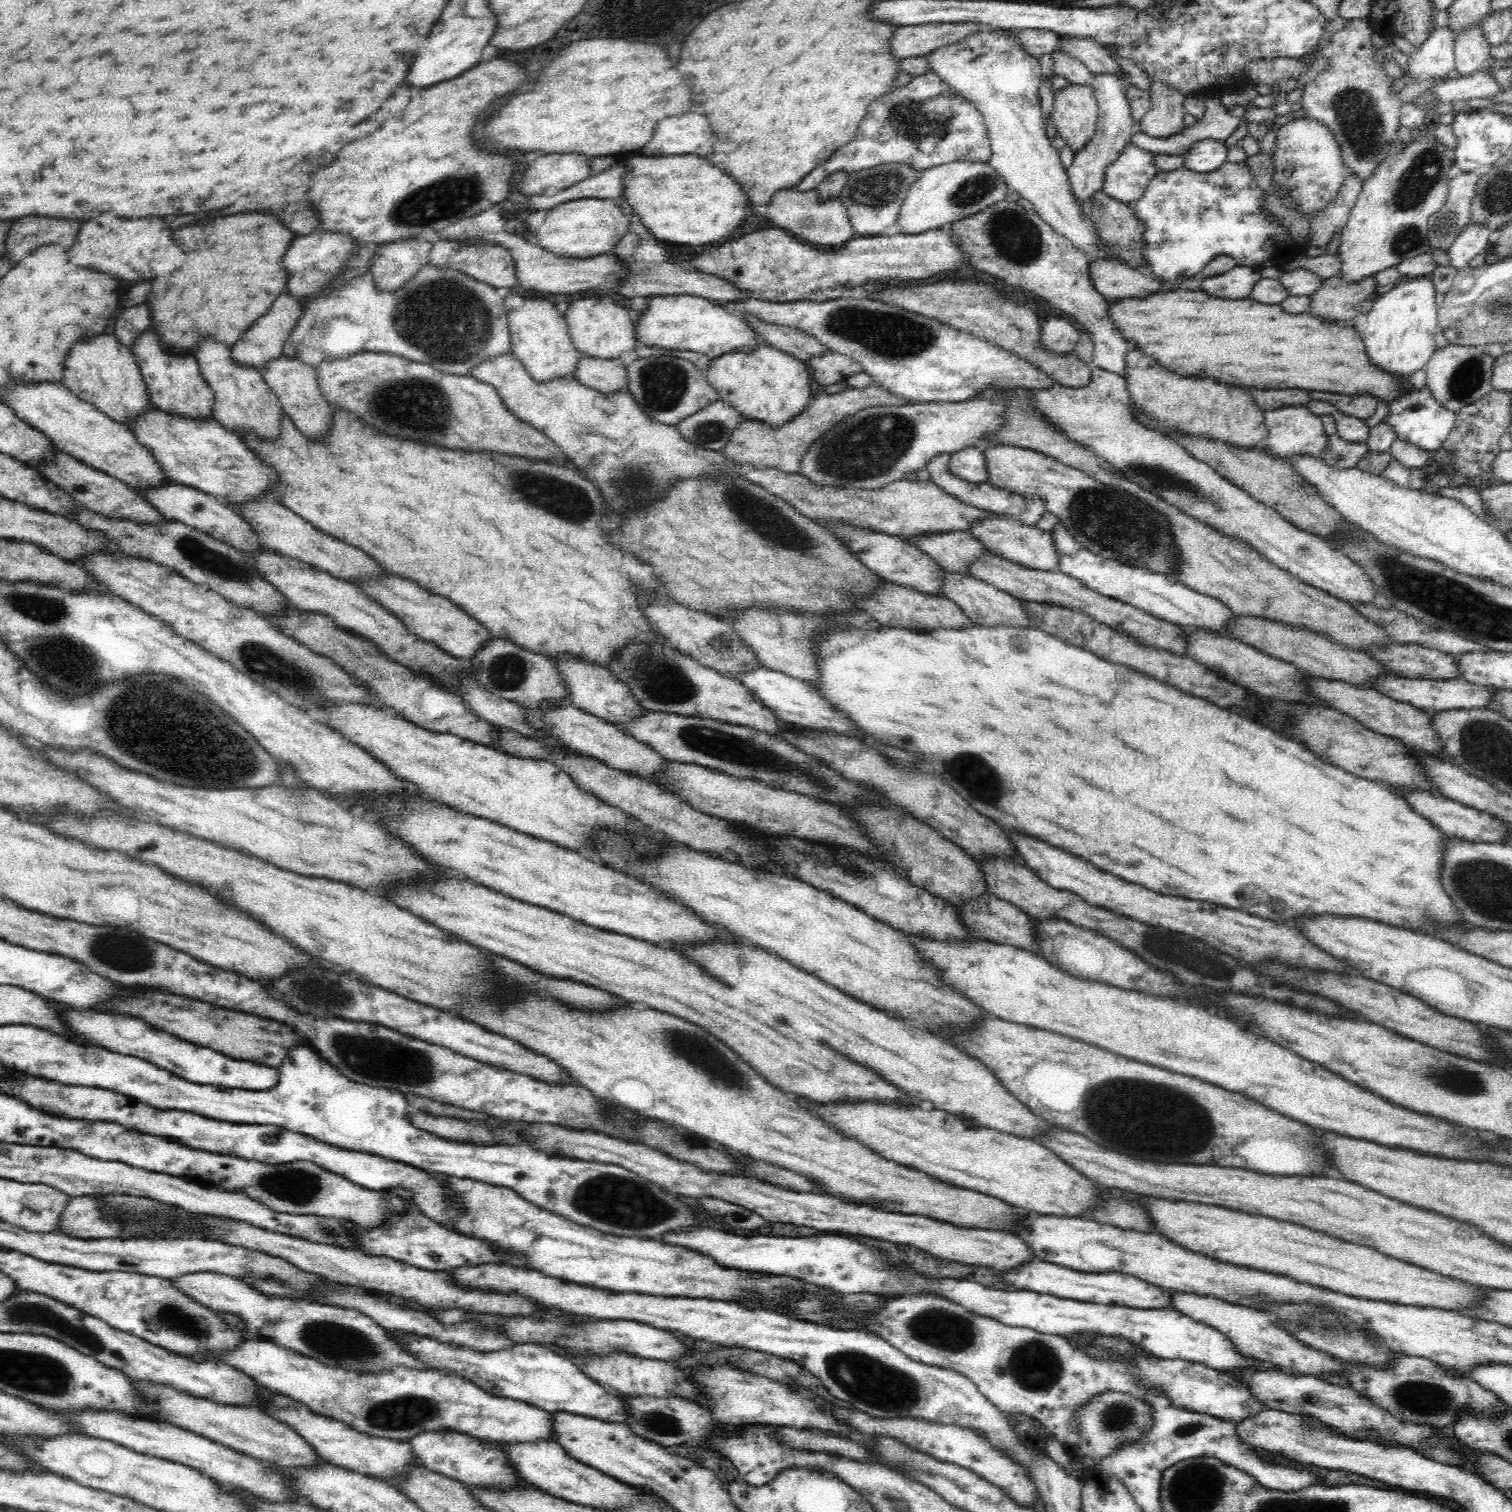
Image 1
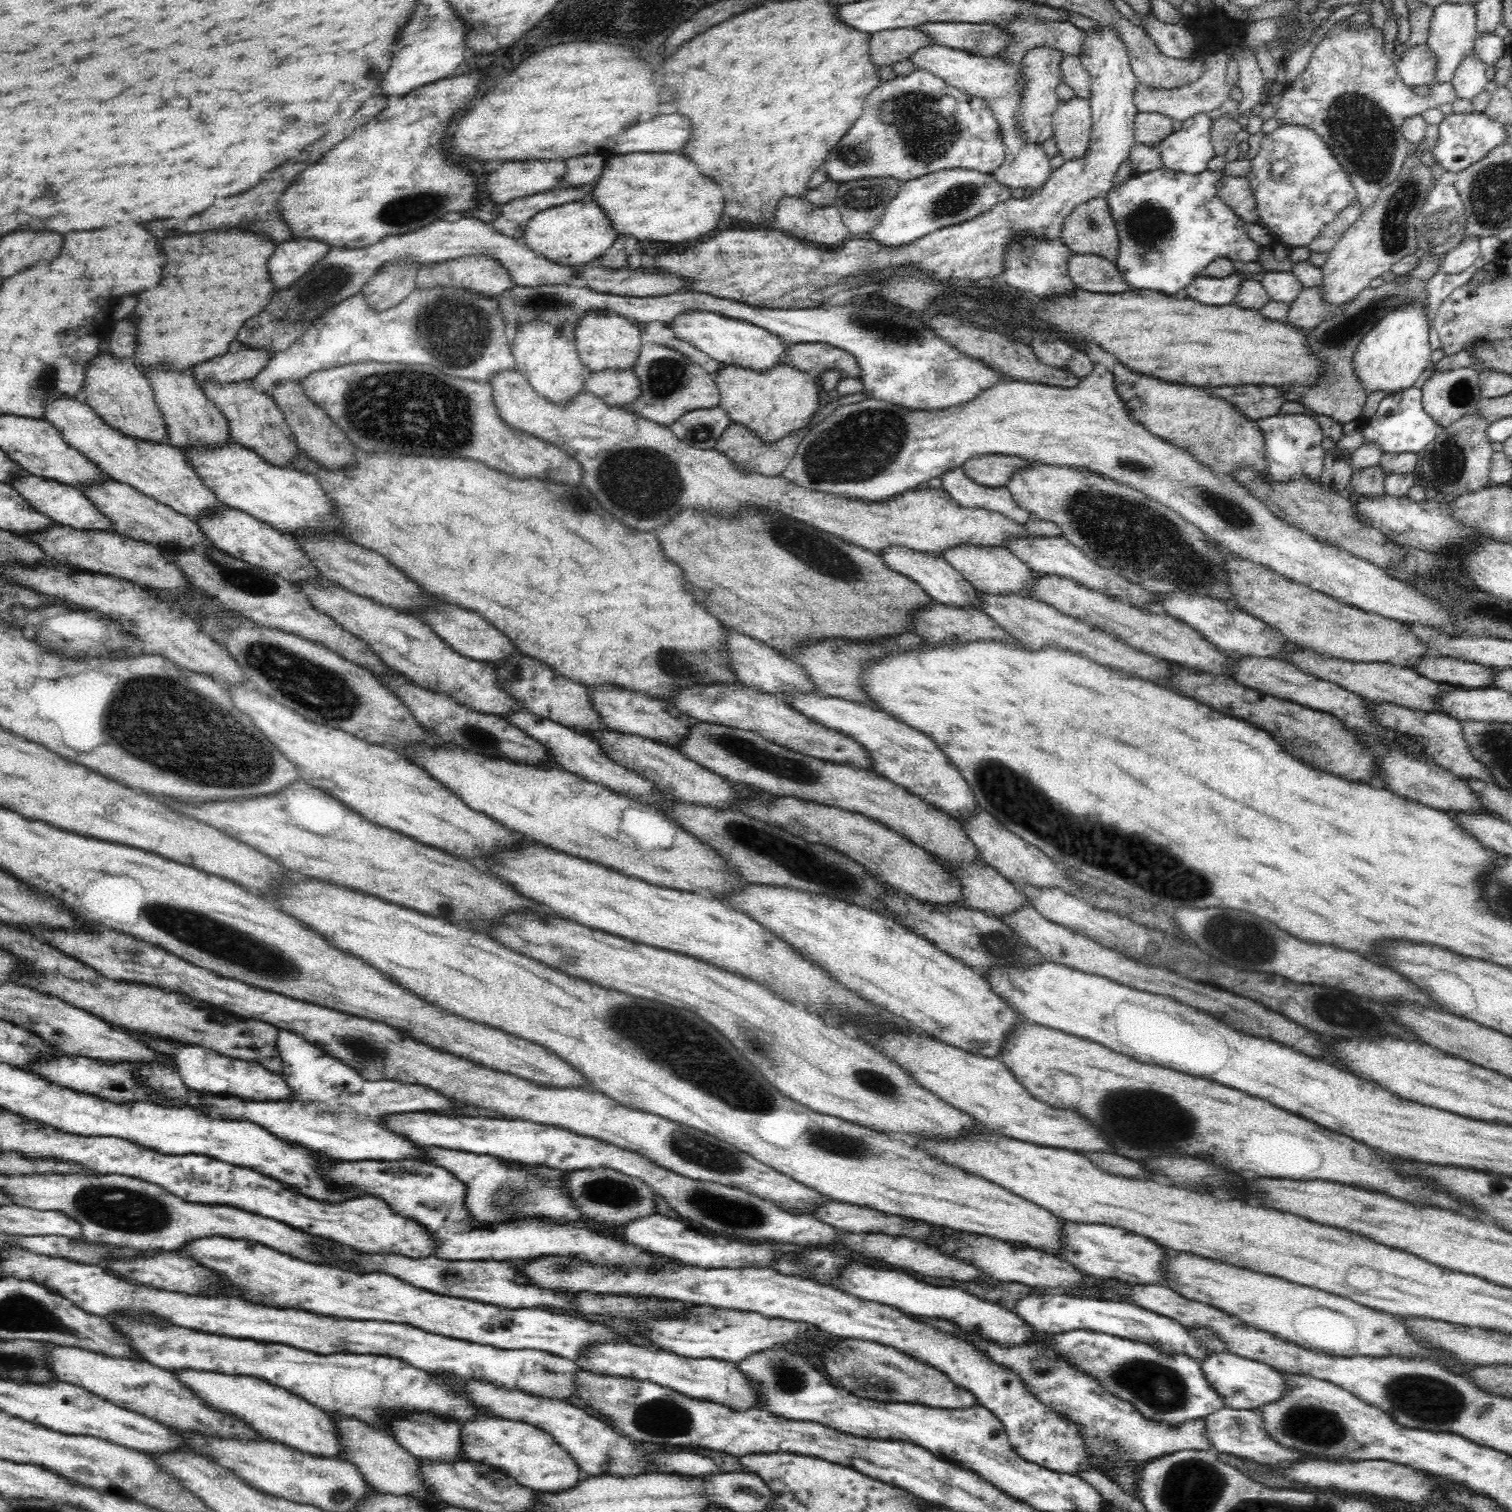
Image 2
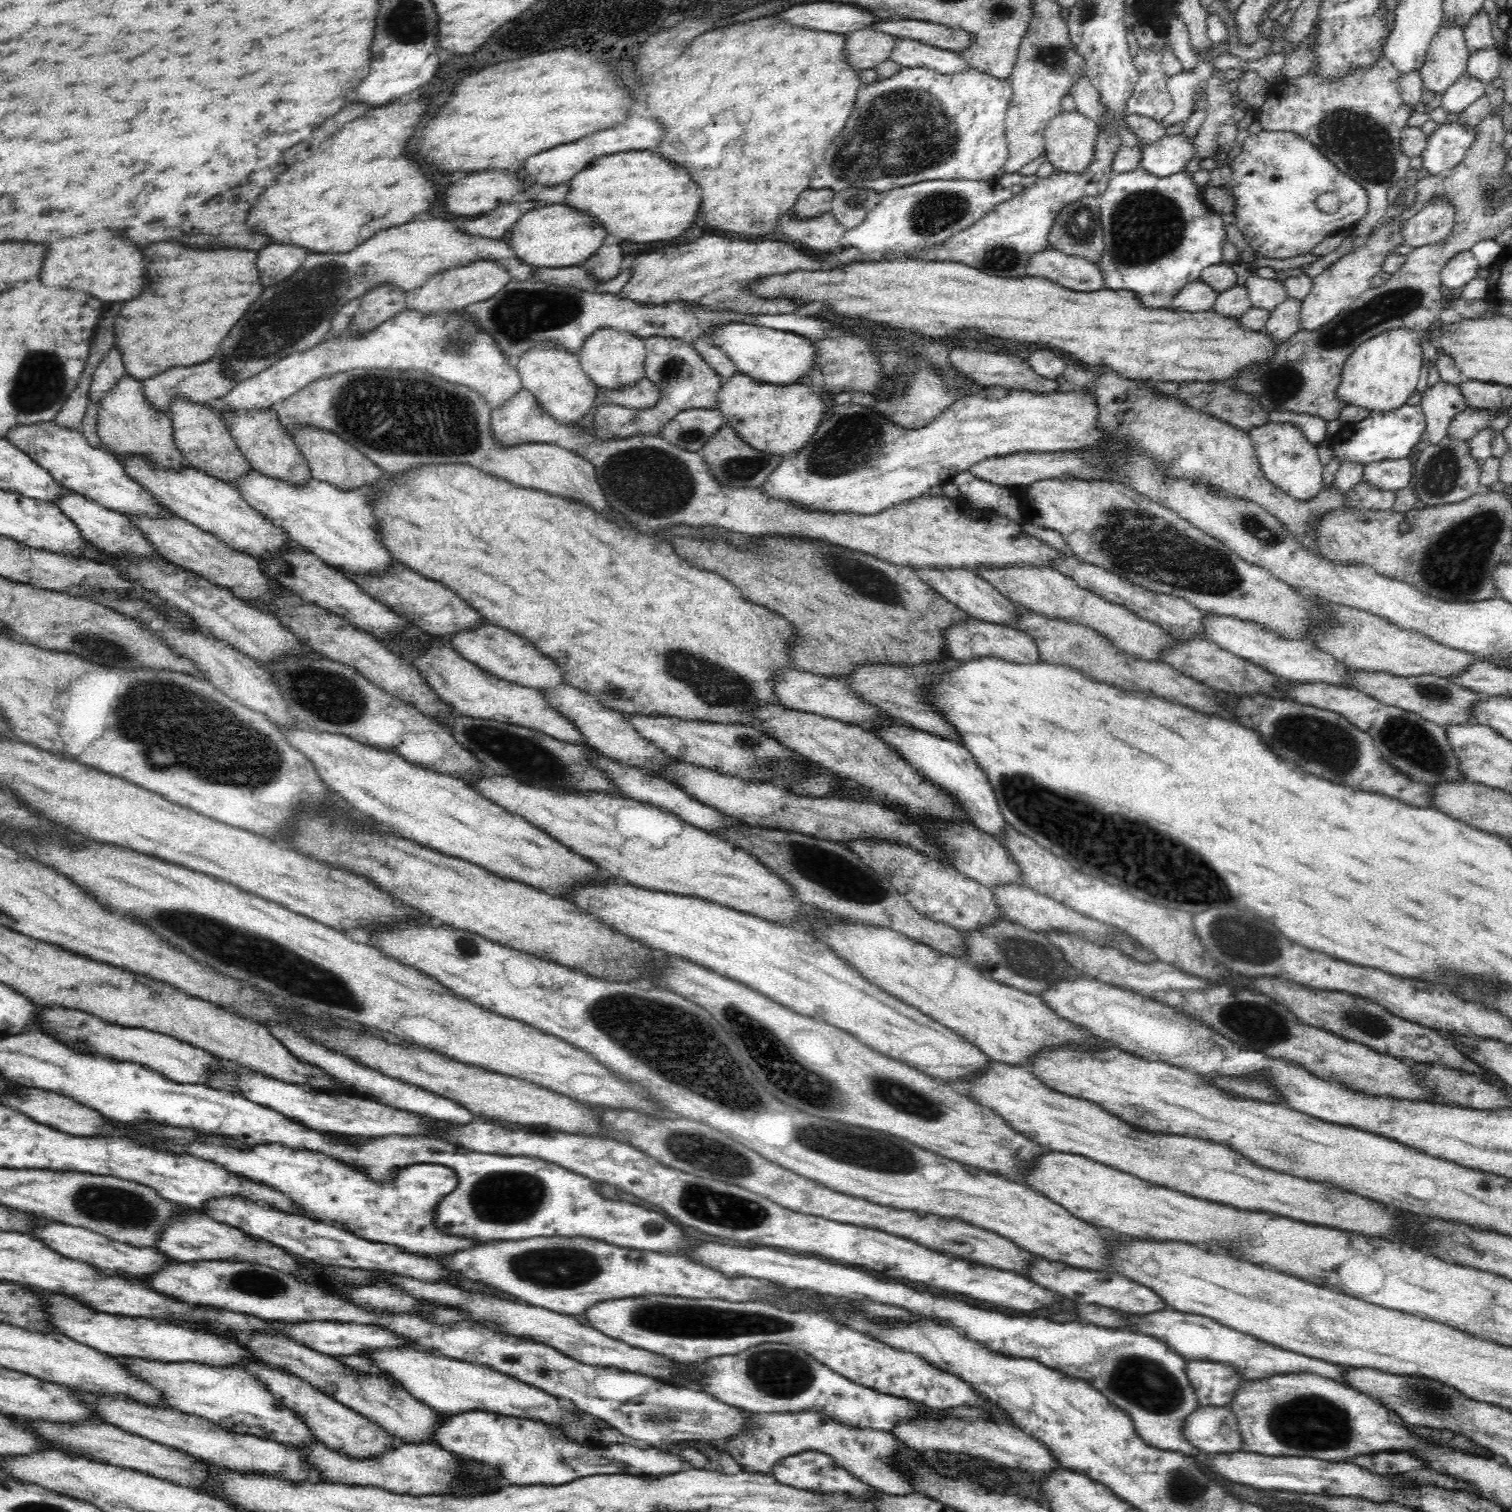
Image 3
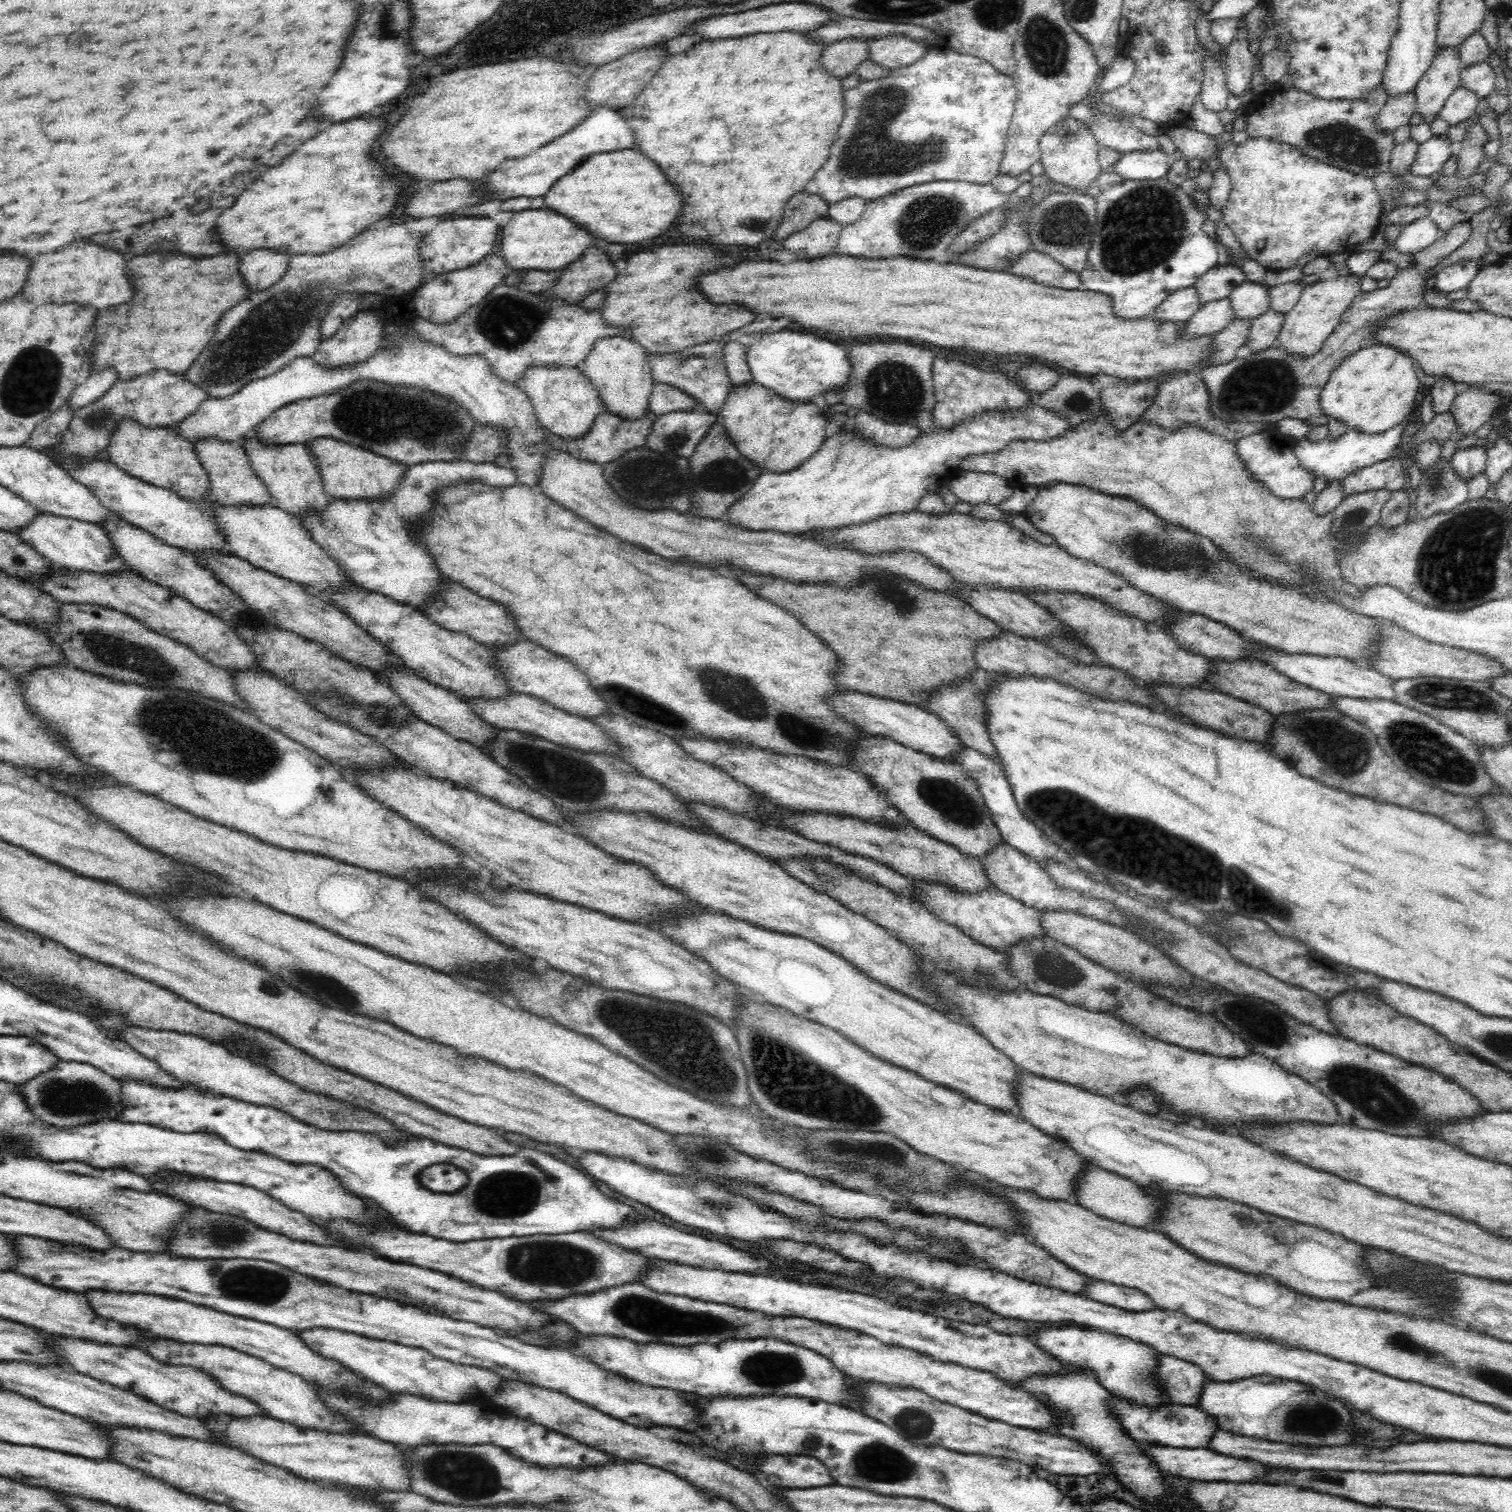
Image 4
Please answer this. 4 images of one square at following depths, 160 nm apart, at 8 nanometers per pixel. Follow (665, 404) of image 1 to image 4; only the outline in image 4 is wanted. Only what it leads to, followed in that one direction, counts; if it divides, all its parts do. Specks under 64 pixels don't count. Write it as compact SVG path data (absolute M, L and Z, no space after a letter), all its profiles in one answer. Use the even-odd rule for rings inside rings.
M709 341L666 354L648 353L647 362L652 369L652 378L655 382L680 389L682 393L692 397L701 410L717 414L726 400L730 388L733 388L730 377L724 369L724 359L722 359L722 347L724 346L725 344L722 342ZM602 408L600 414L594 418L590 430L578 438L569 440L566 444L566 451L573 454L576 458L581 458L581 460L589 460L590 462L596 462L600 465L606 464L606 462L610 462L610 459L622 457L622 454L624 454L626 450L630 450L630 448L645 446L656 418L655 415L644 414L640 416L640 418L630 420L629 418L622 418Z

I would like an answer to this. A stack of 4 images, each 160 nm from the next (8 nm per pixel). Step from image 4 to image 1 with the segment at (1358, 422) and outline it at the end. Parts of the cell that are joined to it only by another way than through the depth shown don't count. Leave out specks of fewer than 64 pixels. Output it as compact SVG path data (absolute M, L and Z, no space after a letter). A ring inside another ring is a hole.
M1423 275L1404 277L1402 282L1378 295L1360 326L1360 330L1364 330L1364 344L1370 360L1378 368L1406 377L1422 369L1430 360L1437 350L1434 336L1440 331L1436 294L1432 278Z

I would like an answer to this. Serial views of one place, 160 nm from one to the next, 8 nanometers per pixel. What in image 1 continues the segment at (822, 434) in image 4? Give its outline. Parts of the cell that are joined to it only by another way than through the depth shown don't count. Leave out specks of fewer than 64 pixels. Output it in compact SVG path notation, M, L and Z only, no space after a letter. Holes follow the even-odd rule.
M760 337L757 338L757 346L752 350L743 348L730 350L726 354L711 358L705 370L707 381L718 391L720 398L734 406L746 421L759 420L770 426L782 426L784 422L800 414L810 400L810 372L806 369L804 362L784 350L778 350L778 347L772 347Z

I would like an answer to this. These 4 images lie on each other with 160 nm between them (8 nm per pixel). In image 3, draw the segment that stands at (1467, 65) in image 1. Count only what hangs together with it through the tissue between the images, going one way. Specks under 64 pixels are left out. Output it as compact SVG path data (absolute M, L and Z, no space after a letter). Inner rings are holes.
M1466 70L1462 77L1454 82L1454 85L1445 91L1441 107L1448 110L1449 114L1462 112L1475 100L1485 95L1484 91L1484 82L1478 81L1478 78L1470 77Z

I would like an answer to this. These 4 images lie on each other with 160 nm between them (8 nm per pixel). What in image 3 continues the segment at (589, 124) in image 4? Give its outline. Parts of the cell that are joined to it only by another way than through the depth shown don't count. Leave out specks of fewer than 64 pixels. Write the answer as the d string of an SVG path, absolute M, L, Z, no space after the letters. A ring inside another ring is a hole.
M632 114L626 122L614 126L610 130L602 130L602 132L591 134L576 142L555 146L553 149L527 158L525 165L517 171L517 174L521 180L525 180L525 184L554 186L564 180L570 180L597 158L635 150L654 151L654 148L658 148L658 144L662 142L662 138L664 138L664 130L662 130L660 122L652 120L650 116L640 118L640 116Z

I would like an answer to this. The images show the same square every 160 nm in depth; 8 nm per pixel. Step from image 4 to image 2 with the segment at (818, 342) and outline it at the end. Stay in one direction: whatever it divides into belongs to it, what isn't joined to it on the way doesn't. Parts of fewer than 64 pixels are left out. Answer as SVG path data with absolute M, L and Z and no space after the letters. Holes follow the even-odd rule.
M682 310L676 318L670 318L670 324L665 326L678 340L696 347L712 360L725 365L733 364L750 370L766 370L778 364L780 360L784 361L783 357L786 354L786 343L771 332L749 322L728 318L724 314L708 310Z

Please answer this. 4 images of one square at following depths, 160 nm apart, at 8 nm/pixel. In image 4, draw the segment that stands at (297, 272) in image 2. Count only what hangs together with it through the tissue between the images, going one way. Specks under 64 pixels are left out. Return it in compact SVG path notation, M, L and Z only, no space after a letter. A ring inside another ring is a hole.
M254 250L242 258L242 276L250 292L266 290L278 282L288 270L290 256L274 250Z

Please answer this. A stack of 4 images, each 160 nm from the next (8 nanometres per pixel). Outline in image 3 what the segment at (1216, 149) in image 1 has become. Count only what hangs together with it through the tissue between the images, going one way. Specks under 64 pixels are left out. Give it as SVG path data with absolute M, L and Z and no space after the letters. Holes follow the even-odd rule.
M1182 134L1160 138L1157 142L1142 148L1141 167L1158 178L1184 171L1194 155L1196 136L1185 137Z

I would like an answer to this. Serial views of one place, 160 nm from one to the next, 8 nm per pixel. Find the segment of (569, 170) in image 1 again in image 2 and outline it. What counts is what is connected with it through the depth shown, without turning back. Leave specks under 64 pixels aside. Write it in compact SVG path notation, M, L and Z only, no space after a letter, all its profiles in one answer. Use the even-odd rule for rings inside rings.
M526 160L508 162L485 180L490 200L506 204L512 200L555 189L567 175L564 160Z

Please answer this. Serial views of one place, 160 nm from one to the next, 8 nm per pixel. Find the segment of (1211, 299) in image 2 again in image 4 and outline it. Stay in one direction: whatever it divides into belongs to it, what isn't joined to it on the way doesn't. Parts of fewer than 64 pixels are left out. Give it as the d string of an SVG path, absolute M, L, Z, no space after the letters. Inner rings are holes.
M1189 286L1170 293L1150 315L1168 322L1187 322L1201 309L1201 306L1197 288Z

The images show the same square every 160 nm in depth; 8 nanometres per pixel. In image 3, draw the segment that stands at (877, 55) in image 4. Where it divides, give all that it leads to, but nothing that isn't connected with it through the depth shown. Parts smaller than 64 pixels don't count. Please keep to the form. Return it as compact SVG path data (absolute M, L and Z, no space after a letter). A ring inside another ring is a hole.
M900 39L891 56L893 62L904 68L921 67L947 76L964 74L973 69L959 52L942 50L910 39Z

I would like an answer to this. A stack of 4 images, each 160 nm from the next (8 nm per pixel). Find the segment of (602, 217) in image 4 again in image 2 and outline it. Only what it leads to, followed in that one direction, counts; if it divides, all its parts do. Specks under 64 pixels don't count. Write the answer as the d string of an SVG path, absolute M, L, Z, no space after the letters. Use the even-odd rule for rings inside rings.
M637 152L620 156L608 156L602 174L595 182L592 199L598 202L606 216L614 222L614 230L620 234L632 234L640 242L688 242L702 234L712 232L722 218L724 200L722 190L716 182L702 176L698 166L684 154Z

